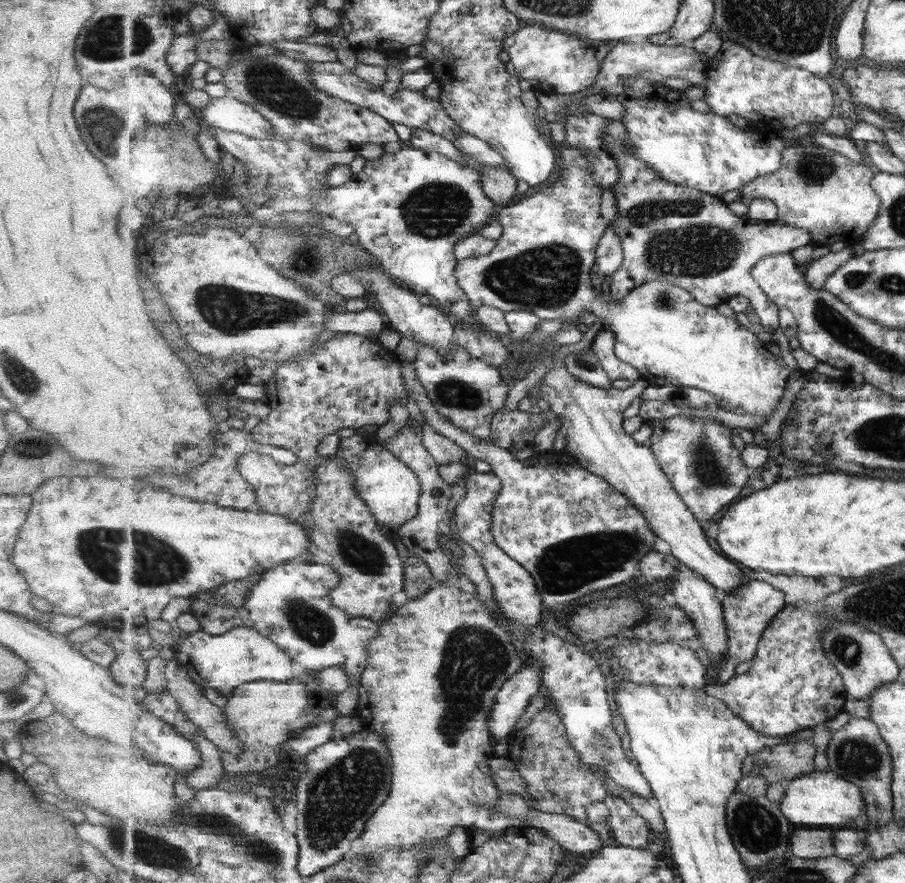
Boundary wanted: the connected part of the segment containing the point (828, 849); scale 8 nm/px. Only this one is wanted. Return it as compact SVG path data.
M799 828L791 834L793 854L799 858L832 858L836 852L833 835L836 828Z

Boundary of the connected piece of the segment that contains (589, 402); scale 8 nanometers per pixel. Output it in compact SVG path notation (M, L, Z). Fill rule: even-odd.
M559 363L547 369L544 377L543 382L531 390L529 398L533 407L539 406L540 400L546 401L550 410L556 414L565 434L566 453L573 457L578 462L577 464L603 476L605 480L609 481L609 484L613 485L613 488L631 500L635 508L641 509L656 536L671 546L671 554L693 571L701 573L715 588L718 588L721 594L723 592L732 593L732 590L746 585L747 583L743 583L743 575L745 574L737 566L736 561L709 546L707 534L703 532L703 526L699 524L700 520L694 515L688 504L685 504L672 480L669 480L668 474L661 468L652 448L641 444L624 428L625 411L637 398L643 398L643 392L650 386L649 382L642 379L626 390L617 390L617 388L605 390L605 388L597 388L593 384L585 384L579 378L575 378L576 376L567 368L565 363Z

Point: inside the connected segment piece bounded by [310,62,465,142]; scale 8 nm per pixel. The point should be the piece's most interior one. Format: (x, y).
(410, 107)

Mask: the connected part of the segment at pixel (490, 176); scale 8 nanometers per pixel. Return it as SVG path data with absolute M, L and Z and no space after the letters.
M481 166L480 170L482 171L482 188L498 206L510 205L519 198L518 178L509 169Z

